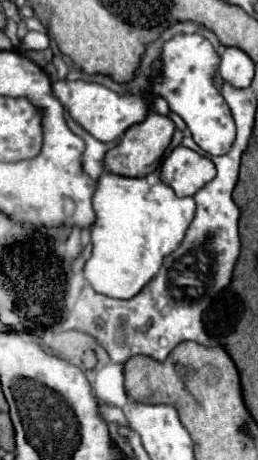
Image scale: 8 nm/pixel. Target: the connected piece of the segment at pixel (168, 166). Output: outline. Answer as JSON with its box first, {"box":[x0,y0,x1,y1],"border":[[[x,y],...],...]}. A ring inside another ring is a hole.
{"box":[162,146,214,196],"border":[[[186,146],[174,148],[162,162],[162,182],[170,184],[178,196],[194,196],[214,176],[214,162]]]}

